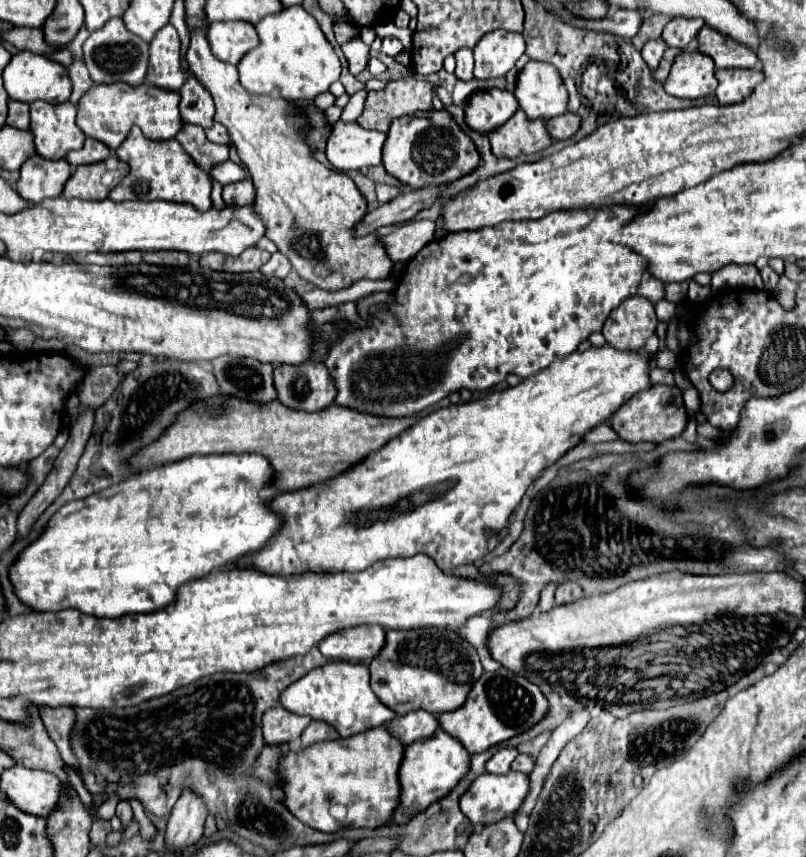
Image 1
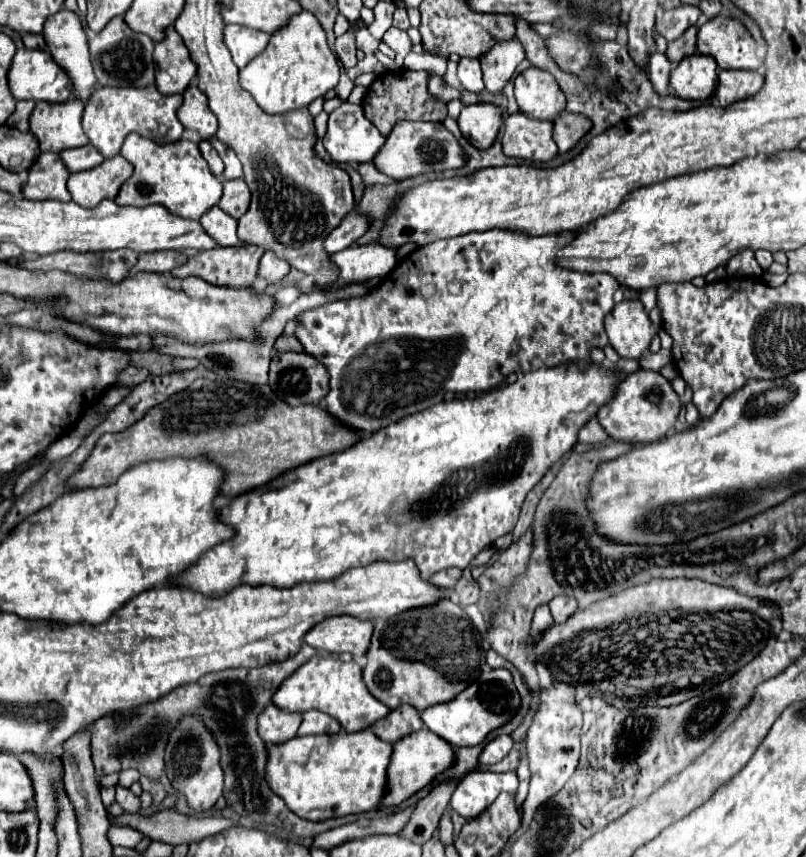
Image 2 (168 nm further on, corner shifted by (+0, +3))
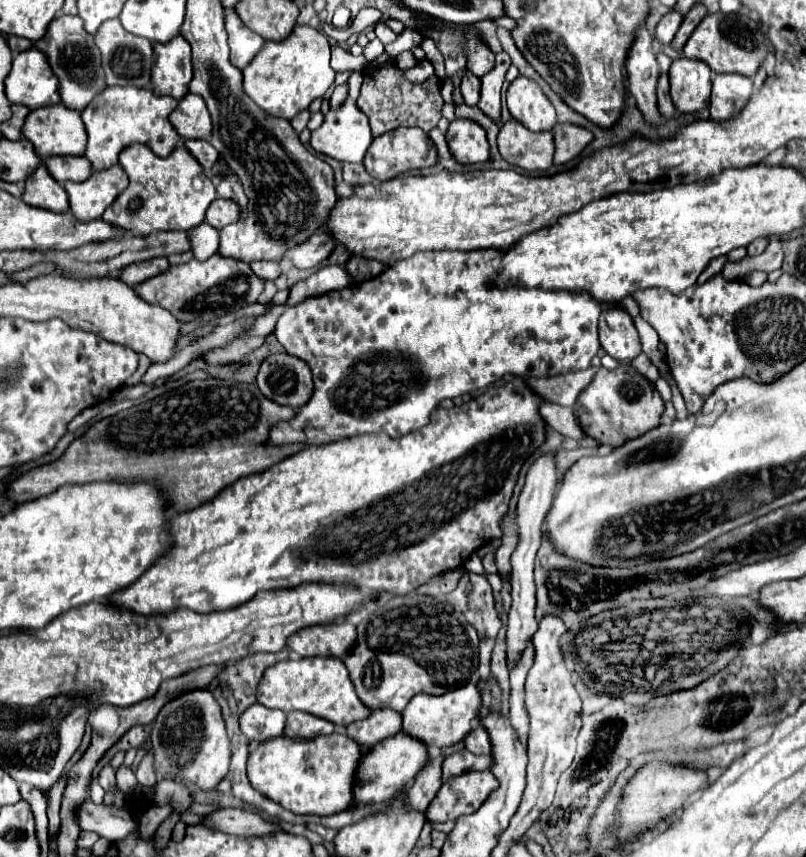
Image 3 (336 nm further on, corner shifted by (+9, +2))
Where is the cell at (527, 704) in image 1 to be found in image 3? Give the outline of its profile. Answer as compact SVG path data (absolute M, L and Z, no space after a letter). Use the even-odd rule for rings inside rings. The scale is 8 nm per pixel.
M472 682L444 696L430 696L422 692L414 696L414 700L410 700L410 704L406 706L406 712L402 712L402 732L422 740L426 746L454 746L470 732L470 724L480 716L482 708L482 692Z

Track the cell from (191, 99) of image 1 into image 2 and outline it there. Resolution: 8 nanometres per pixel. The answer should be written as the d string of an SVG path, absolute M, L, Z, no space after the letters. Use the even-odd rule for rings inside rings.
M193 83L183 93L185 101L177 111L179 121L185 129L193 129L199 133L201 139L209 139L217 131L217 117L207 105L207 97L199 91L199 87Z

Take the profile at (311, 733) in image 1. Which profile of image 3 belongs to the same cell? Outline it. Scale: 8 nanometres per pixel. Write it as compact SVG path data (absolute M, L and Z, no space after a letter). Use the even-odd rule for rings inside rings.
M290 712L286 730L284 730L284 734L290 738L310 738L310 736L330 734L330 732L334 732L332 722L312 716L308 712Z

